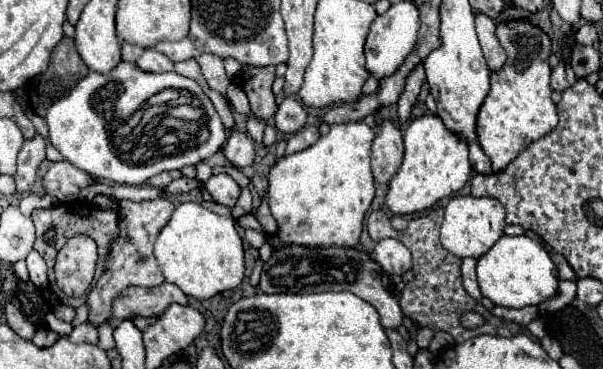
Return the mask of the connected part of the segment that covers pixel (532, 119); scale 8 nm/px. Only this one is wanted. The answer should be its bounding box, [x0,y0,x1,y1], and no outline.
[476,20,558,172]

